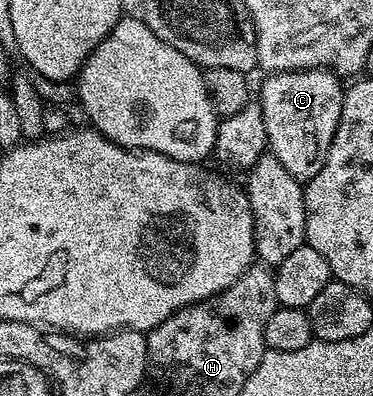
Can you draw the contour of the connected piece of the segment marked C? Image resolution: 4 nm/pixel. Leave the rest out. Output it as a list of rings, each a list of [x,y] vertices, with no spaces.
[[[297,69],[291,73],[271,73],[262,85],[262,114],[269,152],[280,159],[280,164],[303,183],[316,179],[328,147],[340,123],[344,85],[338,74],[329,69]]]

